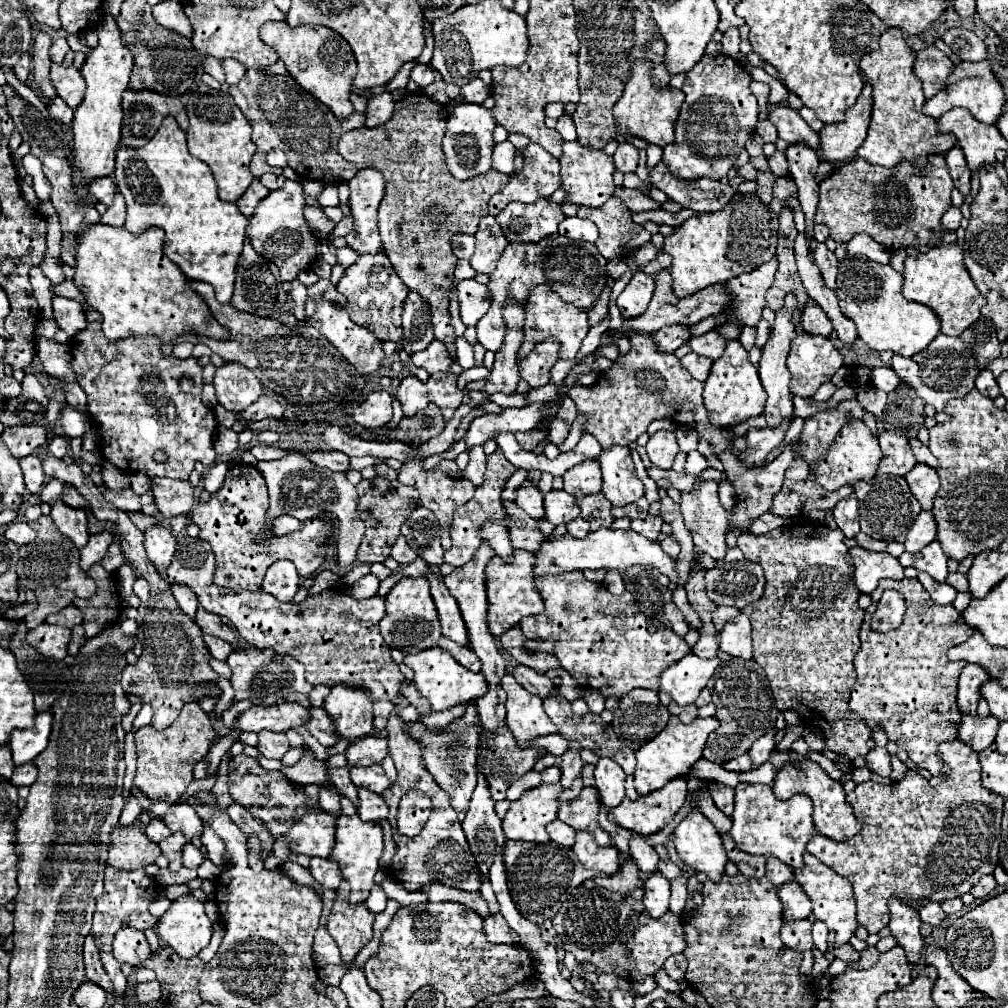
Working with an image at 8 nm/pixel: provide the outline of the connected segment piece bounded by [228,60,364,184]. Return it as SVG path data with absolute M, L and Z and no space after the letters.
M280 60L270 68L250 68L236 86L228 88L228 94L234 98L236 106L252 126L252 142L256 144L256 154L252 156L250 172L254 176L260 178L264 172L280 176L284 172L282 168L272 168L266 164L266 154L270 148L284 150L288 166L304 180L338 184L342 180L348 182L356 176L358 170L352 164L346 164L346 160L342 160L342 156L338 154L338 140L344 132L364 126L364 114L354 112L342 122L336 120L326 104L318 102L296 84L296 80L286 72Z

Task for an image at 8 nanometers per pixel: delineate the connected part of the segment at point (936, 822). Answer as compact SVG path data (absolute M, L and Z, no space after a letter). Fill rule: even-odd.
M948 740L948 742L940 744L940 746L938 746L938 756L940 756L940 760L950 768L950 772L948 772L946 776L938 778L938 780L928 780L928 778L924 778L920 772L908 770L902 780L892 782L892 784L878 784L878 782L872 782L872 780L858 784L858 786L846 796L848 804L850 804L852 810L854 810L854 816L862 822L862 832L860 832L858 836L854 836L854 840L830 842L830 846L828 846L824 836L814 834L812 840L808 842L808 848L806 848L806 850L808 850L810 854L814 854L820 862L824 862L826 866L830 866L836 874L848 878L848 882L850 882L852 888L854 888L854 898L856 898L856 906L858 906L858 916L856 916L856 918L858 918L858 924L864 926L870 934L878 934L882 928L888 926L888 906L886 906L888 898L894 896L894 898L906 902L910 908L920 910L920 908L926 906L928 902L944 902L944 900L952 900L952 898L958 898L958 896L970 892L970 888L972 888L982 876L992 874L994 868L998 866L998 844L1000 844L1000 840L998 840L998 828L1000 828L1000 820L1002 820L1004 798L998 796L998 794L994 794L994 792L990 792L990 790L986 790L986 788L982 788L978 754L976 754L972 748L966 748L966 744L962 744L960 740Z

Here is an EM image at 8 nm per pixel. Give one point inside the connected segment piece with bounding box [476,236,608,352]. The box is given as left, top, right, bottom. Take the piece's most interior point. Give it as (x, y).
(576, 270)

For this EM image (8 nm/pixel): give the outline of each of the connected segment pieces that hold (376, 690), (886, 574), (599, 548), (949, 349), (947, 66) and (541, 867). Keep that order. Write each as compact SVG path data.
M178 534L178 548L174 554L174 560L166 570L158 570L158 574L168 580L170 584L186 584L194 588L198 602L202 608L208 612L216 612L220 616L226 616L234 630L252 646L256 648L274 648L276 652L290 654L294 660L306 666L306 680L316 686L334 686L334 684L350 684L350 686L364 686L368 690L370 700L390 700L398 706L408 706L410 702L402 694L402 684L406 682L404 674L400 672L398 664L390 656L388 644L380 636L378 622L384 616L384 600L380 596L372 596L366 600L354 600L348 594L340 590L326 590L316 596L308 596L302 604L290 604L290 602L280 602L274 596L270 596L264 590L256 592L240 592L234 594L234 590L226 590L216 586L214 580L214 554L210 550L210 544L200 538L190 538L188 534Z
M850 548L850 556L854 560L854 582L862 594L872 594L882 578L902 580L904 568L898 558L888 552L870 552L864 548Z
M602 528L596 532L590 532L586 538L578 540L570 534L558 536L558 538L546 538L540 546L538 552L534 552L536 562L534 562L534 576L552 576L552 574L562 574L562 572L572 572L572 570L596 570L596 568L616 568L624 570L628 566L654 566L662 574L666 574L672 582L678 582L676 574L676 562L670 560L660 548L658 542L650 542L642 536L636 536L632 530L612 530L612 528Z
M946 334L936 336L926 350L904 358L894 354L892 358L892 370L906 382L910 382L910 386L918 392L918 396L922 396L922 400L926 404L932 404L936 410L944 410L948 400L954 398L964 398L972 388L974 388L974 380L978 378L980 364L976 362L974 354L970 352L970 348L960 340L960 338L950 338Z
M934 46L916 52L914 76L922 82L926 98L942 90L942 84L946 84L946 76L950 76L952 66L954 64L950 62L950 58Z
M522 840L506 842L506 872L510 894L518 912L538 926L542 926L544 920L552 920L560 910L562 894L564 890L568 890L568 874L570 888L596 876L594 870L588 870L578 864L578 858L570 848L562 848L558 844L526 844Z

